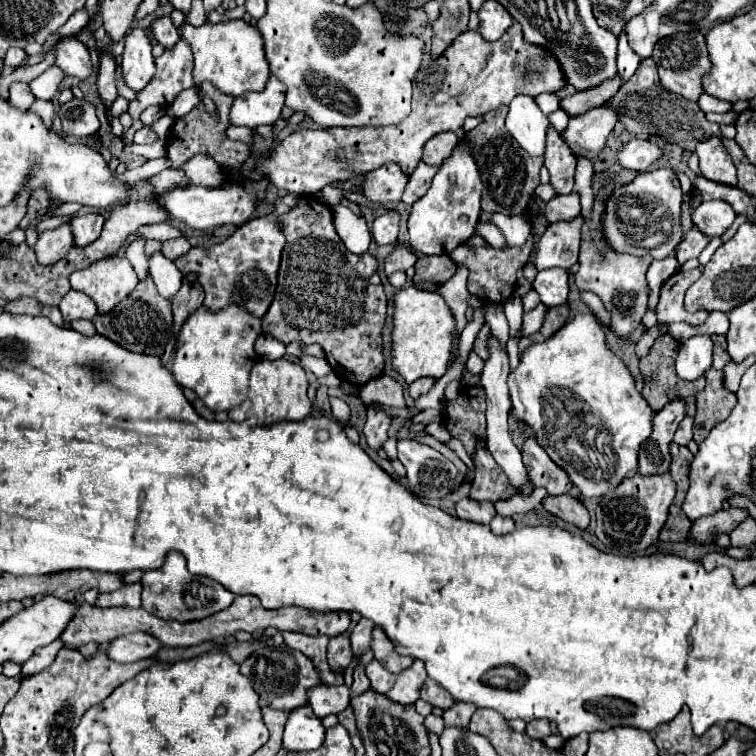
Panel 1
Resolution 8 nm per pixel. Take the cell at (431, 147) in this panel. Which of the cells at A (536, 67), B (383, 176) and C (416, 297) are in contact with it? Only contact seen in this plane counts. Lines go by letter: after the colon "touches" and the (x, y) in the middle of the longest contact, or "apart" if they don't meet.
A: touches (433, 136)
B: apart
C: apart

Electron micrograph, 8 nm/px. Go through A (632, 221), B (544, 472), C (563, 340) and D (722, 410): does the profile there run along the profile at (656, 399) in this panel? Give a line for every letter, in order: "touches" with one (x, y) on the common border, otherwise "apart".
A: apart
B: apart
C: touches (647, 402)
D: touches (697, 394)

